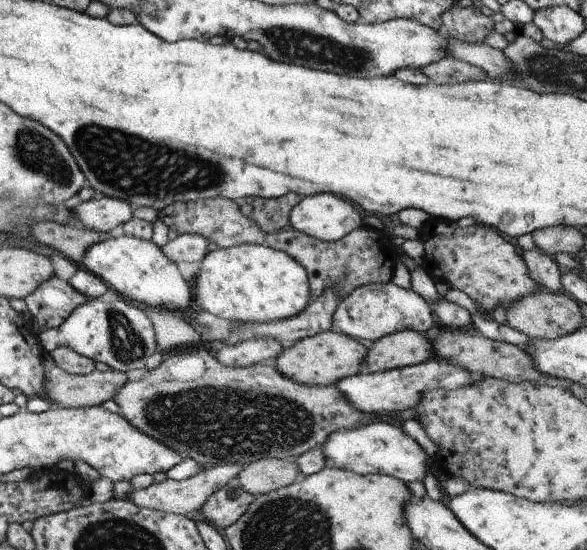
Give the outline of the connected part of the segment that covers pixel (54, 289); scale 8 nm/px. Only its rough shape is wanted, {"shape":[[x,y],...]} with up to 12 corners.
{"shape":[[53,276],[26,298],[38,333],[90,299]]}

